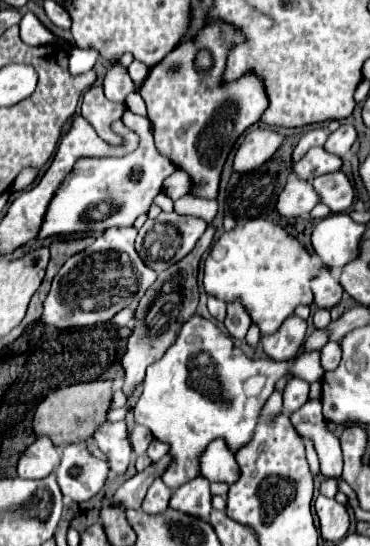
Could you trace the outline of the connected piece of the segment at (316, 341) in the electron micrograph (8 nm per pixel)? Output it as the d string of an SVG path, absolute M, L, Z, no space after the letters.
M315 330L307 340L305 340L305 350L319 350L321 346L325 346L329 342L329 332L325 330Z

